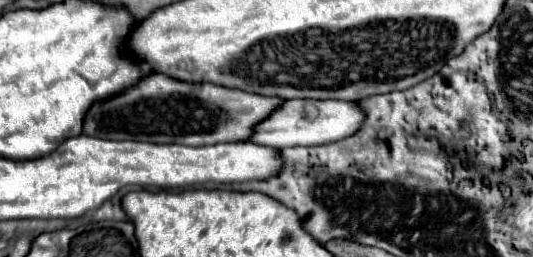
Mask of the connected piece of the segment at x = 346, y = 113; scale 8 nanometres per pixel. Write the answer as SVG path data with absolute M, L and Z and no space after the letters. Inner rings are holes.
M286 100L280 110L256 126L250 142L280 150L288 146L318 146L358 132L358 128L362 128L362 120L366 120L366 112L362 112L358 104L342 100Z

